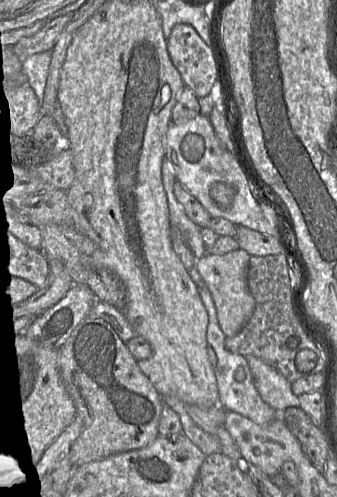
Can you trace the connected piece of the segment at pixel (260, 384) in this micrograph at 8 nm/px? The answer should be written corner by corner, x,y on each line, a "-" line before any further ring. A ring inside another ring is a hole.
244,357
251,370
254,385
266,404
278,412
283,412
288,407
300,407
298,396
292,392
292,383
280,372
258,357

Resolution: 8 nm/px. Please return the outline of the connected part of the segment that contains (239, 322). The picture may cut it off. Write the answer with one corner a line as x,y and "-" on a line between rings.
240,248
222,255
206,253
196,260
196,268
211,293
220,328
226,337
237,335
251,318
255,308
255,300
247,284
249,260
250,255

